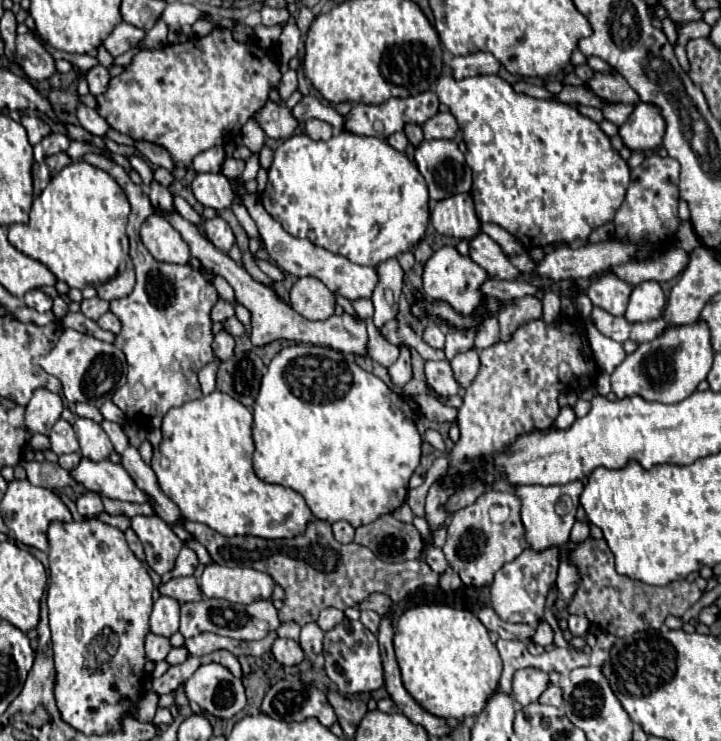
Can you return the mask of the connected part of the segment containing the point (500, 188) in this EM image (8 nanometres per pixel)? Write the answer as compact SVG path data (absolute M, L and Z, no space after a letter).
M447 69L435 85L435 93L439 95L439 101L449 105L451 113L455 115L455 119L459 121L459 127L463 131L463 141L467 145L467 153L465 159L469 163L469 167L473 169L473 201L477 207L477 217L481 219L481 223L495 223L499 227L503 227L505 231L513 233L513 237L517 241L521 241L523 247L545 247L551 243L573 243L575 239L587 239L591 235L593 229L613 221L617 207L623 203L625 193L627 193L627 185L629 185L629 167L627 161L623 161L619 157L619 153L615 153L611 149L609 137L599 129L599 125L595 121L591 121L589 117L581 115L575 107L571 105L563 105L563 103L555 103L555 101L547 101L547 99L533 99L529 95L523 93L515 93L513 87L501 79L499 75L475 75L475 77L465 77L461 81L457 81L453 77L453 71Z

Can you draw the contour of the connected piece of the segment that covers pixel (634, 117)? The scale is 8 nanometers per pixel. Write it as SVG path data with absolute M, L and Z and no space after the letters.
M637 103L627 123L619 127L619 135L625 147L629 147L633 153L655 151L663 141L663 131L665 121L661 119L659 111L655 107L649 107L647 103Z

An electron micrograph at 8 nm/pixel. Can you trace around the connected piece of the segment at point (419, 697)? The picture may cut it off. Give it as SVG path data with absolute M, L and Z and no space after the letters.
M443 604L419 605L407 609L395 625L393 645L405 689L425 711L437 717L463 721L465 717L479 715L485 709L489 697L499 687L501 657L497 655L495 643L489 639L489 631L470 610Z

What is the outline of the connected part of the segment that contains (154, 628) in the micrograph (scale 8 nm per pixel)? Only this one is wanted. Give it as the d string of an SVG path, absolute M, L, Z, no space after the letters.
M159 597L151 613L151 633L171 637L179 629L179 603L169 597Z

